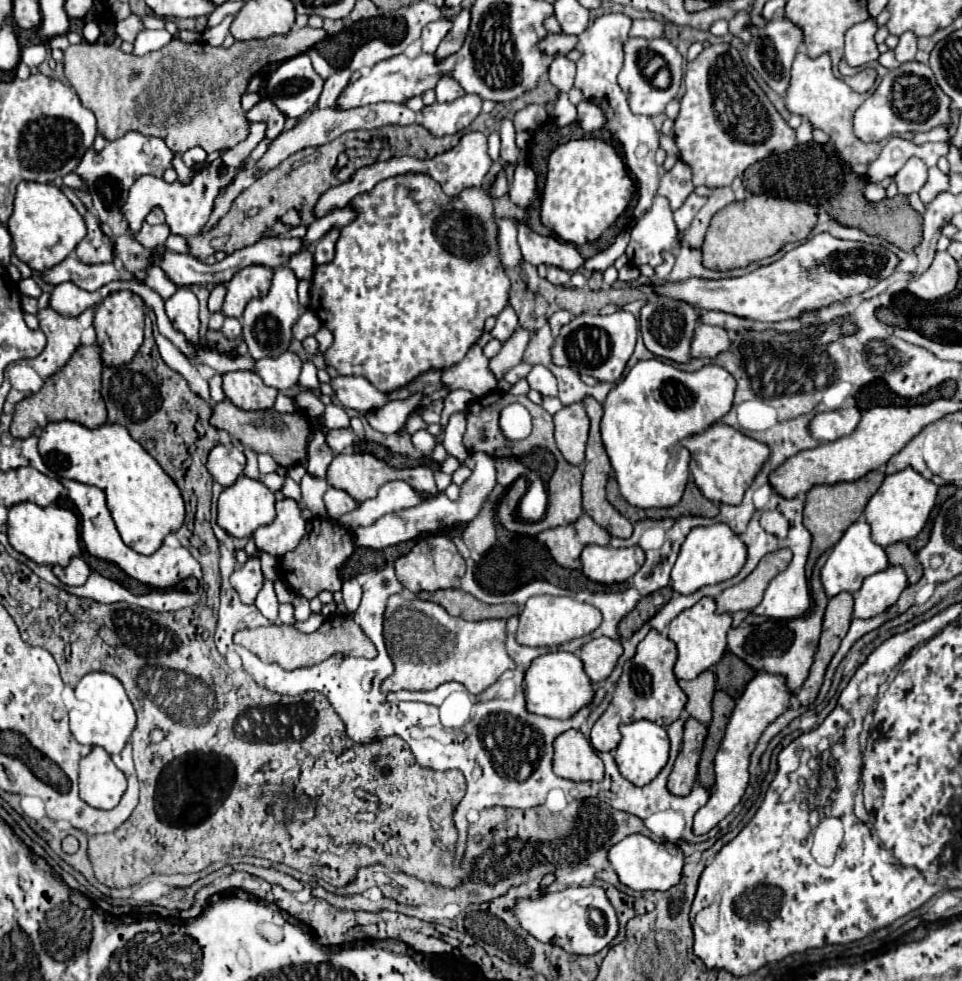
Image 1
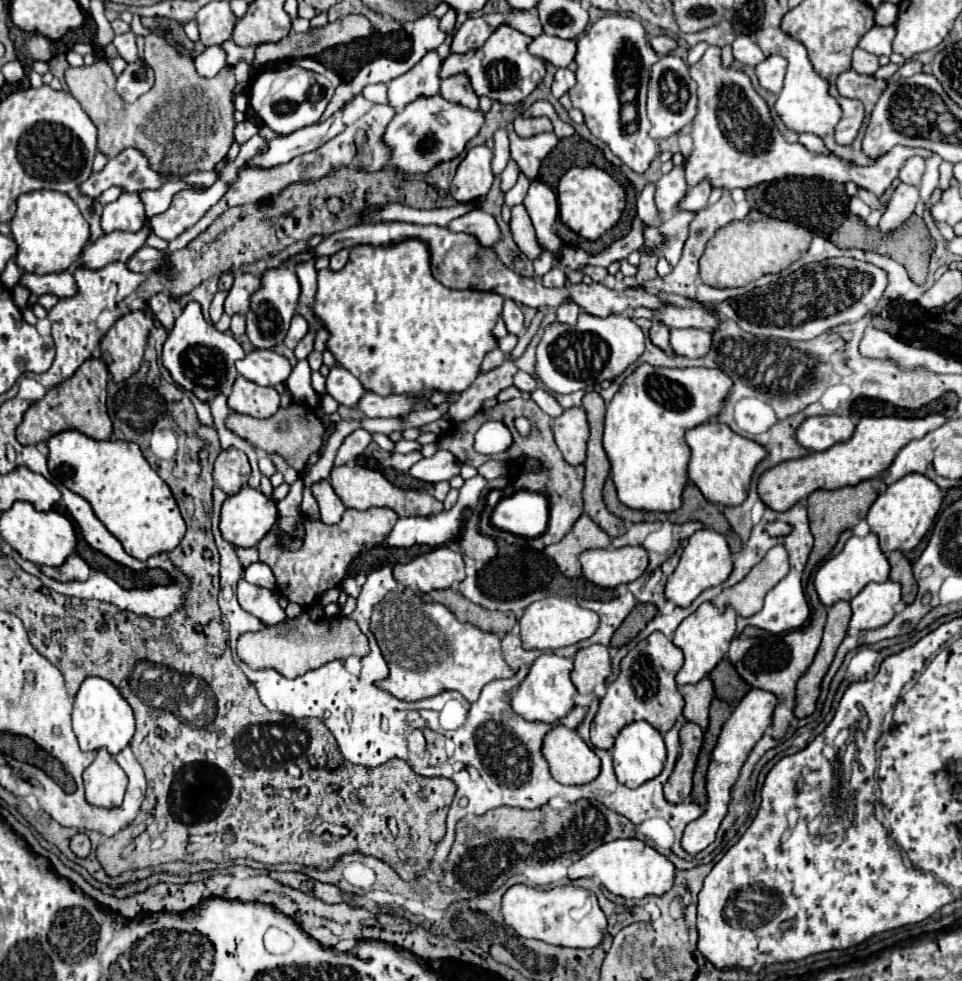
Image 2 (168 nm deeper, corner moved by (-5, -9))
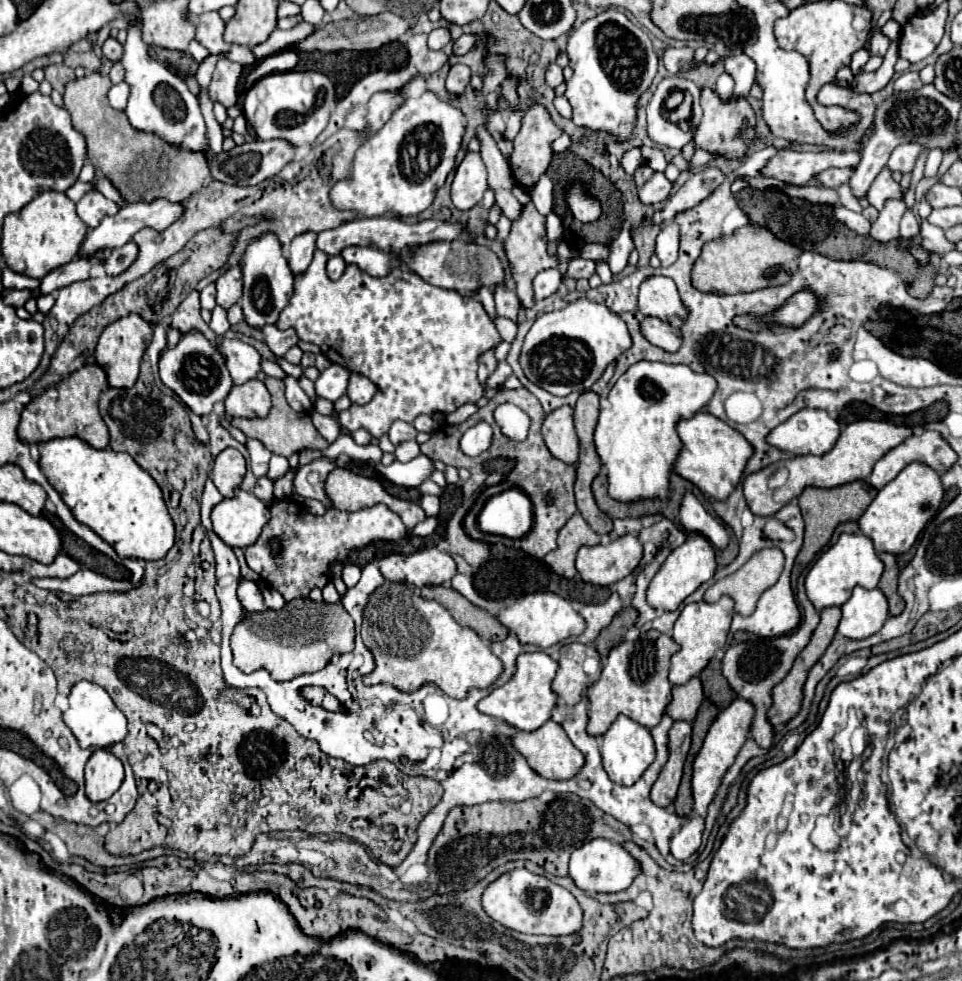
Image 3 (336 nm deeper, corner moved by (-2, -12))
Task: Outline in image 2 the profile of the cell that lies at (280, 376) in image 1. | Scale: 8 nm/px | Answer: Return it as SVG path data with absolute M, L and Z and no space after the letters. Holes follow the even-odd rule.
M250 351L246 353L246 357L236 363L238 373L256 383L256 385L278 385L284 383L292 371L292 365L288 363L286 357L274 353L274 351Z

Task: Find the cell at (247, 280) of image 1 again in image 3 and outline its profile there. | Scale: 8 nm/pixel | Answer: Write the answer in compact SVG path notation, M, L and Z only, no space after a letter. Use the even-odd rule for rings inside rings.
M229 268L225 274L219 276L217 284L217 304L225 310L235 306L243 294L243 274L241 268Z

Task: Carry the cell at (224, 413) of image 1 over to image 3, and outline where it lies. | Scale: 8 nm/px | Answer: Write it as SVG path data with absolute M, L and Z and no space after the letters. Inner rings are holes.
M267 378L265 386L273 386L273 408L269 412L269 416L265 418L253 418L253 420L243 420L243 418L233 418L231 426L239 428L247 438L255 438L259 442L263 442L263 446L279 456L289 458L295 452L301 450L325 450L329 444L325 442L325 438L315 430L311 416L307 412L295 412L291 410L291 406L285 400L285 390L283 390L283 382L275 380L275 378Z

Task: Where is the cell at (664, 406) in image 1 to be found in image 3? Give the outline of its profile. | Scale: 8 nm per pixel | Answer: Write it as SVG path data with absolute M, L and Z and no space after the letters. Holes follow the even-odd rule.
M637 362L633 364L611 388L609 406L601 410L599 422L595 428L595 446L597 454L607 468L609 478L609 496L617 502L637 502L645 498L665 500L671 494L669 474L675 466L677 456L681 454L681 440L677 436L677 422L693 418L701 412L717 390L717 380L709 374L697 374L683 364L663 364L663 362Z

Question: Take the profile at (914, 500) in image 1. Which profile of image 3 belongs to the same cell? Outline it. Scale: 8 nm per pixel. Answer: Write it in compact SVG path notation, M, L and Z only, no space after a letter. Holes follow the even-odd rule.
M913 462L905 466L897 474L897 478L893 478L885 488L879 490L875 500L859 518L859 528L865 536L873 540L875 550L879 554L881 552L903 554L915 544L925 524L935 516L941 500L943 500L943 486L941 486L939 474L925 464Z

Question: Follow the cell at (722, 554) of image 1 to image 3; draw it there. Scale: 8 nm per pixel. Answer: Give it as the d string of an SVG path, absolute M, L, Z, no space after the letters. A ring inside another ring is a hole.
M689 534L685 544L681 544L679 548L675 548L669 554L665 564L659 568L659 572L651 580L651 584L647 588L647 602L653 608L677 610L679 604L689 594L693 594L703 582L711 580L715 576L715 572L717 572L717 562L715 562L715 548L713 548L713 544L701 534Z

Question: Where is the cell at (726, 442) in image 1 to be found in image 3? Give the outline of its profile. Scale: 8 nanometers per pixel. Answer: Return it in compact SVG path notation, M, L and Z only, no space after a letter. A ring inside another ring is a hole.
M699 412L691 420L679 422L677 434L683 442L683 450L675 462L675 472L711 498L727 500L741 482L747 460L753 456L753 446L747 438L709 412Z

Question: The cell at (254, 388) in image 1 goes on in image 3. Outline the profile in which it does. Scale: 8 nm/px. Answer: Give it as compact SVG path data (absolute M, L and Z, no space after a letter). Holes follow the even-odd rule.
M259 380L233 386L225 398L225 412L237 418L265 418L271 410L271 394Z

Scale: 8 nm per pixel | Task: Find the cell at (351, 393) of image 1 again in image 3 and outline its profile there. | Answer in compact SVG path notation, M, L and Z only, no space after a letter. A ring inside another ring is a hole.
M331 364L325 372L321 372L319 380L315 382L317 396L321 396L321 398L325 398L325 400L331 400L331 402L339 400L341 396L347 394L349 376L351 376L351 372L345 370L345 366Z

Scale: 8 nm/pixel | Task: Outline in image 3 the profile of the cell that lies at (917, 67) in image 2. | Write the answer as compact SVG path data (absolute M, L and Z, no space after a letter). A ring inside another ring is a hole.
M903 72L895 80L895 90L897 92L909 92L909 90L919 90L923 84L919 80L919 72Z

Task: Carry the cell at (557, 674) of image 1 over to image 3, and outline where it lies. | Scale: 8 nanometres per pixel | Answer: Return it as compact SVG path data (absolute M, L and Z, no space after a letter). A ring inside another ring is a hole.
M545 652L521 654L517 658L515 676L505 686L495 688L489 696L485 696L477 704L477 708L483 714L489 714L489 716L493 716L497 720L503 720L503 722L507 722L509 726L513 726L517 730L525 730L525 732L537 730L551 718L551 712L557 706L559 696L551 688L551 682L555 678L557 670L559 670L559 664L551 656L547 656Z

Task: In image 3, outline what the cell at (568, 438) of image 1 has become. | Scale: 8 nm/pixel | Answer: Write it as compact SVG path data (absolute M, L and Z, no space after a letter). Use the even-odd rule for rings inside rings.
M561 406L547 414L543 422L543 438L549 452L565 464L577 464L579 460L579 438L573 422L573 408Z

